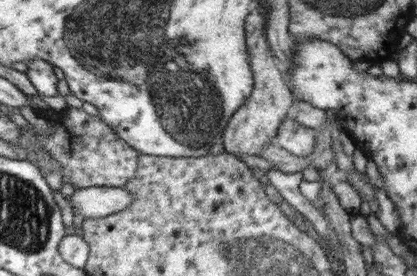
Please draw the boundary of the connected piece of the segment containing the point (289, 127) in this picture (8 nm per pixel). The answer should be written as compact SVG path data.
M288 119L281 123L274 144L295 157L305 157L312 152L315 136L315 130Z

